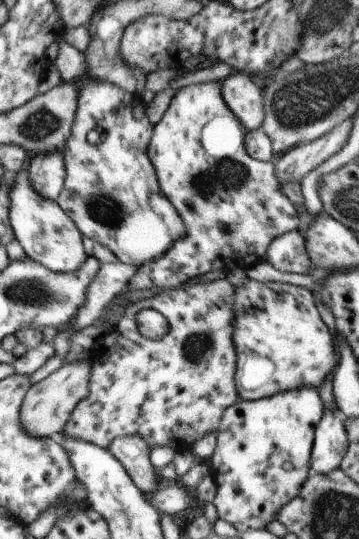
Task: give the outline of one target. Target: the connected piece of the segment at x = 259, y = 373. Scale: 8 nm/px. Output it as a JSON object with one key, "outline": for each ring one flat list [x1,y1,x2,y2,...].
{"outline":[[251,277,242,285,234,286,232,309,234,309,232,343,238,355,234,383,240,399,264,399,298,387,314,387,319,391,327,375,331,372,336,373,340,356,337,356,334,348,335,333,330,332,322,321,311,290,283,282,259,282]]}

